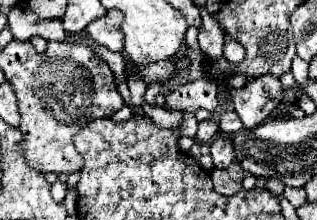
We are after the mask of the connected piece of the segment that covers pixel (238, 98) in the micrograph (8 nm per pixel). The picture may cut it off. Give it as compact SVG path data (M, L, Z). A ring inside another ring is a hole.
M259 76L257 80L249 80L239 90L231 88L226 78L217 80L217 84L229 90L235 112L239 114L245 128L255 128L257 124L263 124L279 108L279 102L285 96L279 80L273 76Z

